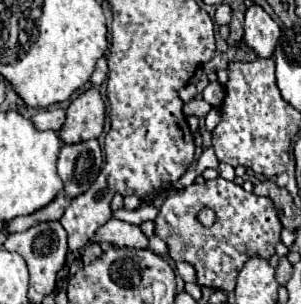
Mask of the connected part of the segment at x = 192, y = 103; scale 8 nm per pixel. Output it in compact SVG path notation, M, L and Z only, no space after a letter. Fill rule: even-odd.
M190 99L190 101L184 103L182 113L184 113L186 117L190 117L190 115L194 115L194 117L204 117L210 109L212 109L212 107L210 107L204 99Z

